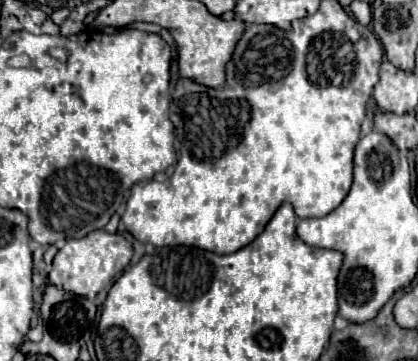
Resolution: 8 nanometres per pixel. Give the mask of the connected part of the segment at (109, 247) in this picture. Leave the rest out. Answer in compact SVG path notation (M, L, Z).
M94 230L78 240L68 240L62 250L54 256L50 270L50 282L62 286L66 292L76 296L94 298L102 288L112 286L132 258L132 244L120 234L108 234L106 230Z

